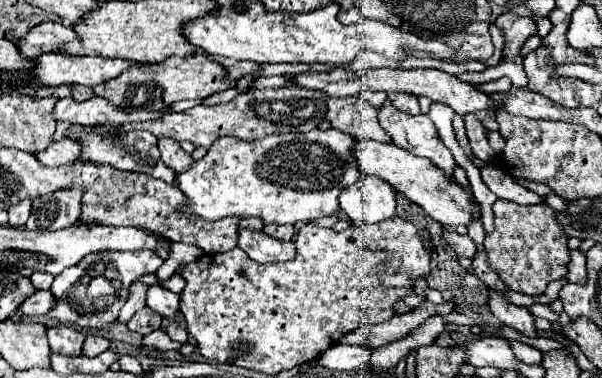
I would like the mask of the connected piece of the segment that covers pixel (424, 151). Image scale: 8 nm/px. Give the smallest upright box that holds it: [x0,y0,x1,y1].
[378,100,456,178]

